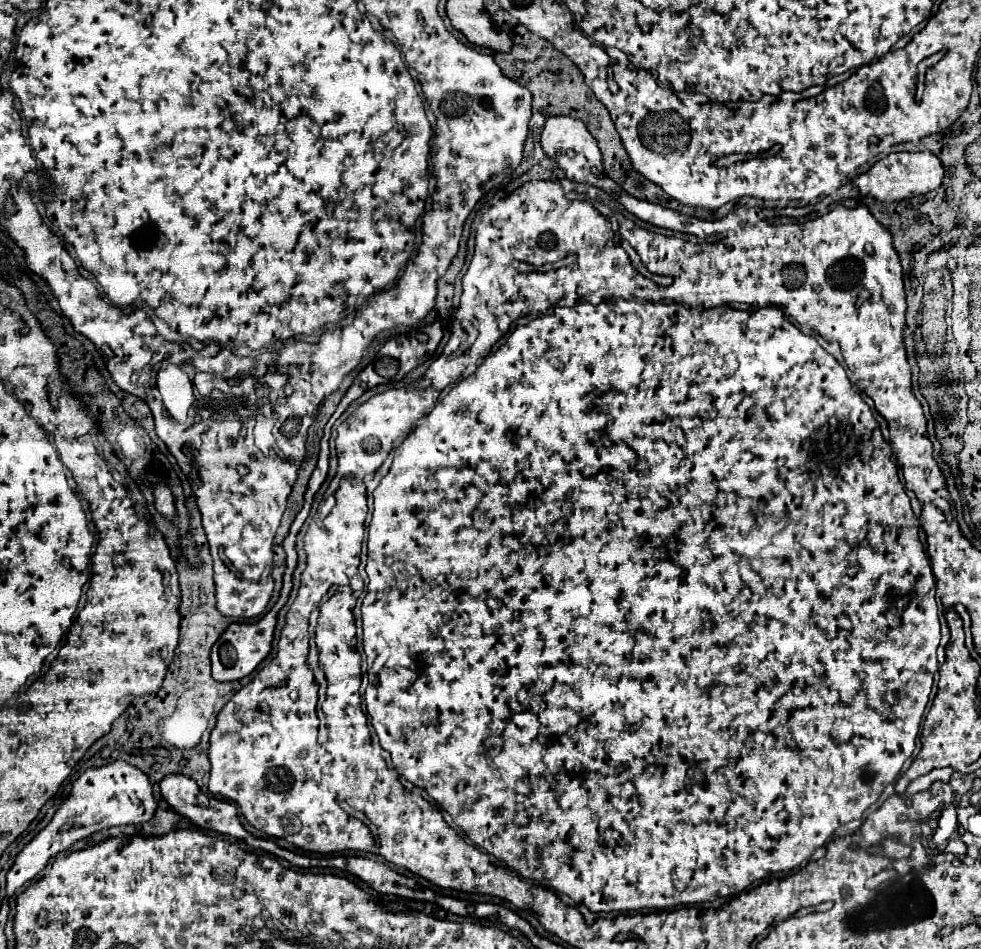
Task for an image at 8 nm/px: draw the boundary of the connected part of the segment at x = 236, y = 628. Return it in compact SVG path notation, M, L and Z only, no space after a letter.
M263 616L255 624L231 624L215 642L211 648L211 666L213 666L213 678L219 682L231 682L239 680L247 674L251 674L259 662L271 652L273 642L273 630L275 630L275 616Z

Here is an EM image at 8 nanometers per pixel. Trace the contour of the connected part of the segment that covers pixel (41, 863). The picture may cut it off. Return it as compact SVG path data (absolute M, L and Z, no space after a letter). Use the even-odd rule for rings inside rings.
M109 762L99 768L85 770L71 788L71 794L63 800L63 804L57 808L53 820L17 854L15 864L7 872L7 896L13 896L17 888L21 888L27 880L35 878L45 866L47 860L59 852L65 852L71 848L73 842L83 840L103 828L111 826L125 826L125 824L141 824L153 818L157 804L153 798L153 788L139 768L127 764L127 762Z

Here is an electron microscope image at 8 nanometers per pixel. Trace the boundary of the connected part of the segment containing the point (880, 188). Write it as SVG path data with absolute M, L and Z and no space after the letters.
M929 150L925 152L895 152L879 160L869 172L855 178L855 184L863 196L873 196L881 202L899 202L903 198L921 196L941 186L945 176L943 162Z

